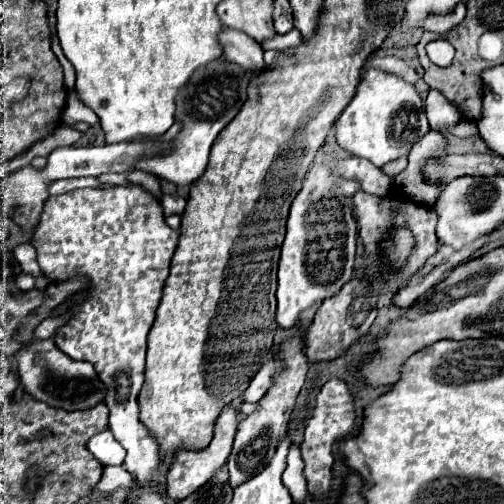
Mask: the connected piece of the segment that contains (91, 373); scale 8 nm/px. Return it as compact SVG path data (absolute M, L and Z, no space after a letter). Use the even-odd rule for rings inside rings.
M35 340L31 344L23 344L15 352L15 360L23 390L49 406L63 410L87 410L103 402L105 398L107 388L97 378L95 368L89 362L79 362L69 358L55 346L53 340Z

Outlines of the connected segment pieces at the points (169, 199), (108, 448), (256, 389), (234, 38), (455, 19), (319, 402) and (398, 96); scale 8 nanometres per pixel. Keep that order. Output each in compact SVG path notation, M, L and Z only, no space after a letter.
M177 194L163 195L161 205L163 206L165 217L169 216L171 212L181 215L185 210L186 200L181 196L177 196Z
M103 430L103 432L99 432L97 436L93 436L93 438L87 442L87 448L89 448L89 452L91 452L103 466L123 464L123 460L125 460L125 448L113 438L113 434L111 434L109 430Z
M269 360L265 362L259 372L253 376L247 392L243 392L243 402L259 402L261 396L267 392L267 388L271 386L271 374L279 368L277 360Z
M223 26L223 32L219 32L219 44L223 44L223 58L229 62L239 62L243 68L263 68L263 48L261 44L255 44L245 32L235 32L231 28Z
M457 4L451 12L447 14L435 14L435 16L427 16L427 20L423 20L423 24L417 24L423 30L429 32L449 32L453 26L457 26L461 20L465 18L465 4Z
M337 378L325 382L315 398L315 408L311 418L307 420L305 440L301 444L301 458L305 462L305 478L309 492L315 498L321 498L331 486L331 468L333 468L333 444L343 440L355 424L355 410L353 410L353 396L349 386Z
M369 68L363 74L355 98L335 122L337 144L353 156L367 158L377 168L407 156L415 140L421 140L427 132L429 122L425 116L425 106L415 86L405 82L401 76L379 68Z

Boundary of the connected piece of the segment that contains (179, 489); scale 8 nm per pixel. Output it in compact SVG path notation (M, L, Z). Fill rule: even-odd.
M233 406L223 408L223 412L217 416L215 422L215 430L213 430L213 440L209 442L207 448L203 448L203 452L195 452L195 450L187 450L187 448L179 448L179 452L175 452L169 472L167 472L167 496L171 500L183 500L189 494L193 494L197 488L201 488L219 466L227 464L227 458L231 454L231 446L233 446L233 438L235 438L235 430L237 430L237 412Z

